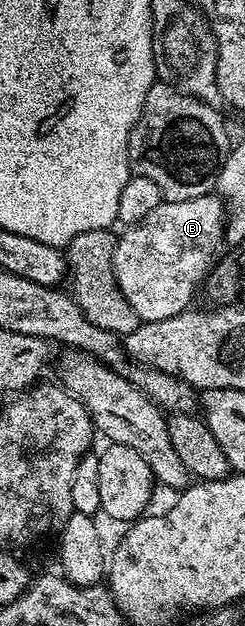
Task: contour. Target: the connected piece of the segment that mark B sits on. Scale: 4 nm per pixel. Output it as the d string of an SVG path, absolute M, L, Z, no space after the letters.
M217 194L201 195L188 201L168 203L163 201L148 213L139 223L127 226L114 244L114 280L124 293L128 305L143 323L164 321L187 310L198 291L198 286L209 276L211 267L219 254L218 246L223 246L226 234L226 208Z

